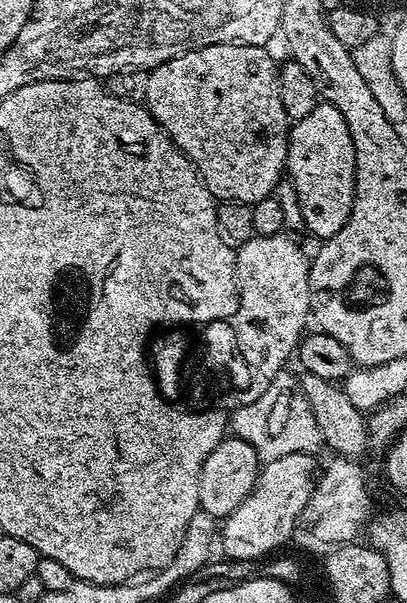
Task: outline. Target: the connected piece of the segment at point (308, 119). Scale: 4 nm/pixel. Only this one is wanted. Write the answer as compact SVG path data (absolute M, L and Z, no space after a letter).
M318 103L315 111L292 122L285 164L288 180L298 193L306 230L313 232L317 239L335 235L351 215L355 195L355 147L343 115L339 115L333 105Z

